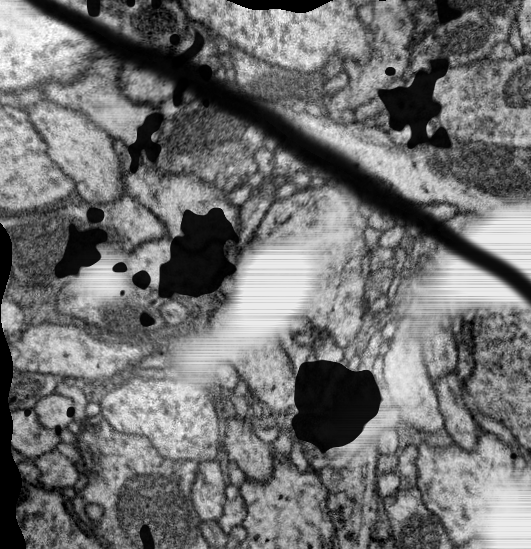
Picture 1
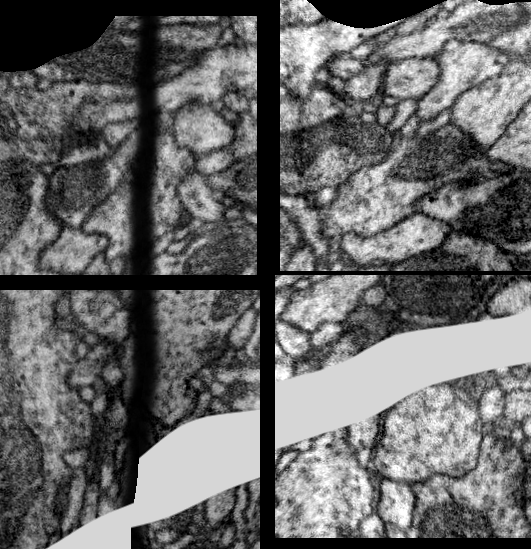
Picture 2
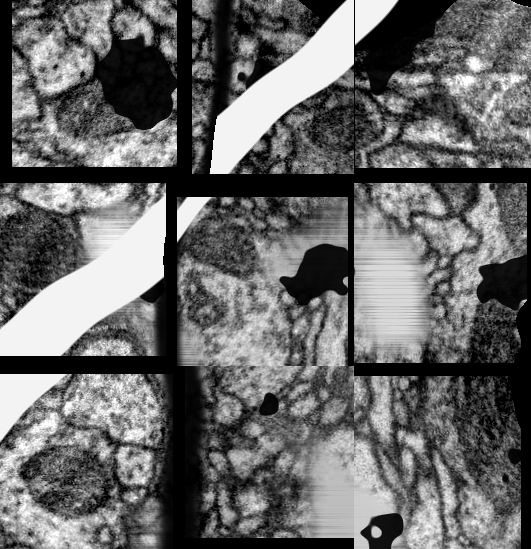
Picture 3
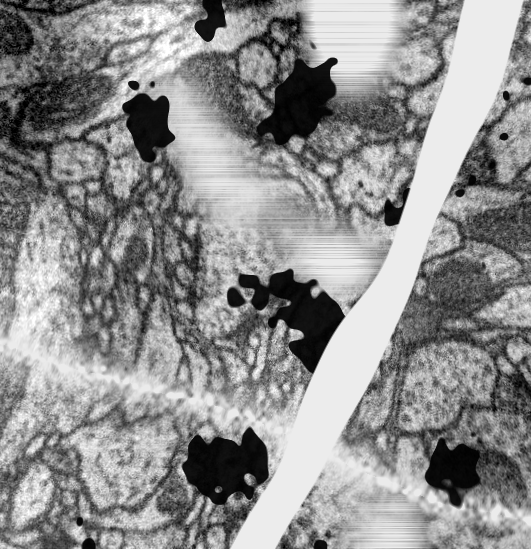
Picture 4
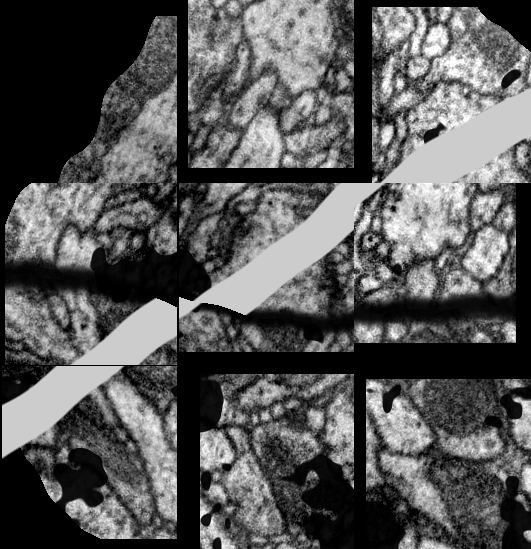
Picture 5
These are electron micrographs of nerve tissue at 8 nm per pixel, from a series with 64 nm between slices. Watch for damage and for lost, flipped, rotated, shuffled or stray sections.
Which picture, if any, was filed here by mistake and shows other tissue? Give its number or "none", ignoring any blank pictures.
none

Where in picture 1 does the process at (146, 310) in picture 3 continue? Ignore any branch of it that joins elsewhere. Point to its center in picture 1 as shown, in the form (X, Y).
(173, 312)

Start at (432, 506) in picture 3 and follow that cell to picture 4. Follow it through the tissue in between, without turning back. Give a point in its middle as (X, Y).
(34, 495)

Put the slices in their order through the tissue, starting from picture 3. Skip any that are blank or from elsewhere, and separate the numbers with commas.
3, 2, 5, 4, 1

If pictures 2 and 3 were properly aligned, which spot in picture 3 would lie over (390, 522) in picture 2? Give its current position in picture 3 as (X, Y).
(142, 488)

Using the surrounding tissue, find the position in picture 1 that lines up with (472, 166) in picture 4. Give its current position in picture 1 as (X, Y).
(118, 176)

